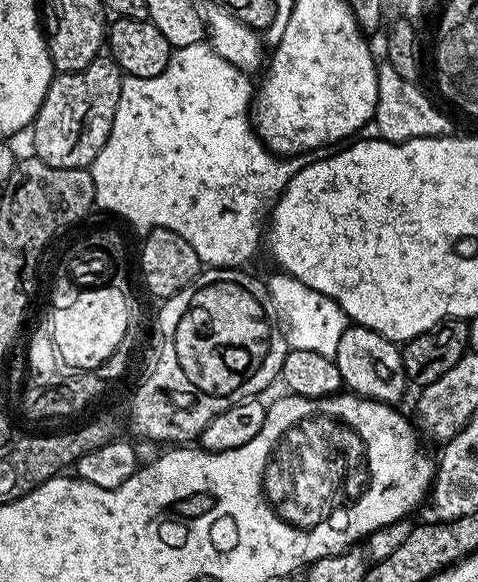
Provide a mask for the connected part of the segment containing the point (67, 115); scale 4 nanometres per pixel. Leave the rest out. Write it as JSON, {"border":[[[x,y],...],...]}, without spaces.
{"border":[[[97,58],[76,72],[58,73],[52,79],[29,132],[35,143],[34,155],[49,166],[90,169],[101,146],[105,146],[109,138],[123,78],[119,65],[110,58]]]}

